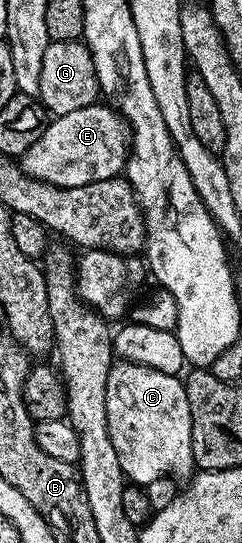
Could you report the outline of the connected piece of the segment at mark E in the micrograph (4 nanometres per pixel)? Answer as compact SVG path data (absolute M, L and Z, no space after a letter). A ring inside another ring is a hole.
M94 104L75 108L75 112L56 115L42 129L39 140L35 140L35 144L31 144L31 148L27 148L27 152L20 155L19 165L29 177L38 178L40 182L63 188L79 188L83 184L118 177L124 171L125 164L129 160L130 149L131 138L127 133L125 119L108 104Z

